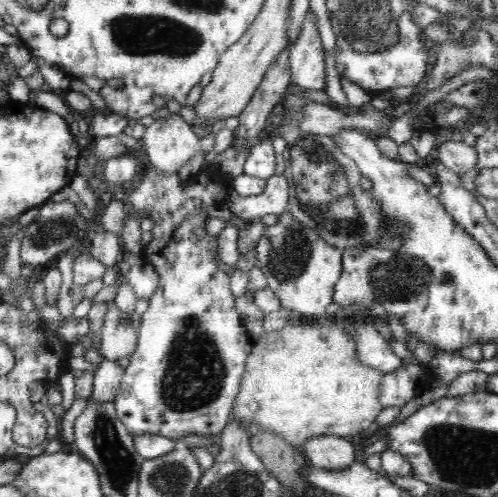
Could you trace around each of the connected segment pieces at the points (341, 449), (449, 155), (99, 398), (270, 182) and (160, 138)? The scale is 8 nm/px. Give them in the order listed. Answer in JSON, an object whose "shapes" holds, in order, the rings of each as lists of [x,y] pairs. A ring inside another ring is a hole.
{"shapes":[[[[313,436],[303,444],[302,449],[308,464],[320,469],[346,469],[356,460],[357,450],[346,437]]],[[[460,140],[439,143],[437,159],[451,174],[462,176],[478,166],[478,154],[472,146]]],[[[104,360],[95,370],[92,399],[96,403],[114,402],[119,391],[123,368],[117,360]]],[[[285,174],[272,176],[267,180],[265,192],[250,197],[240,197],[235,191],[223,204],[236,217],[245,221],[246,225],[252,220],[266,215],[279,216],[287,212],[289,202],[289,183]]],[[[170,113],[169,119],[156,119],[153,124],[146,127],[142,139],[144,140],[147,163],[165,174],[171,174],[171,176],[178,175],[182,166],[196,155],[196,153],[203,151],[208,154],[213,150],[216,135],[221,129],[221,121],[216,120],[209,127],[211,134],[200,139],[192,129],[193,125],[186,123],[180,113]]]]}

